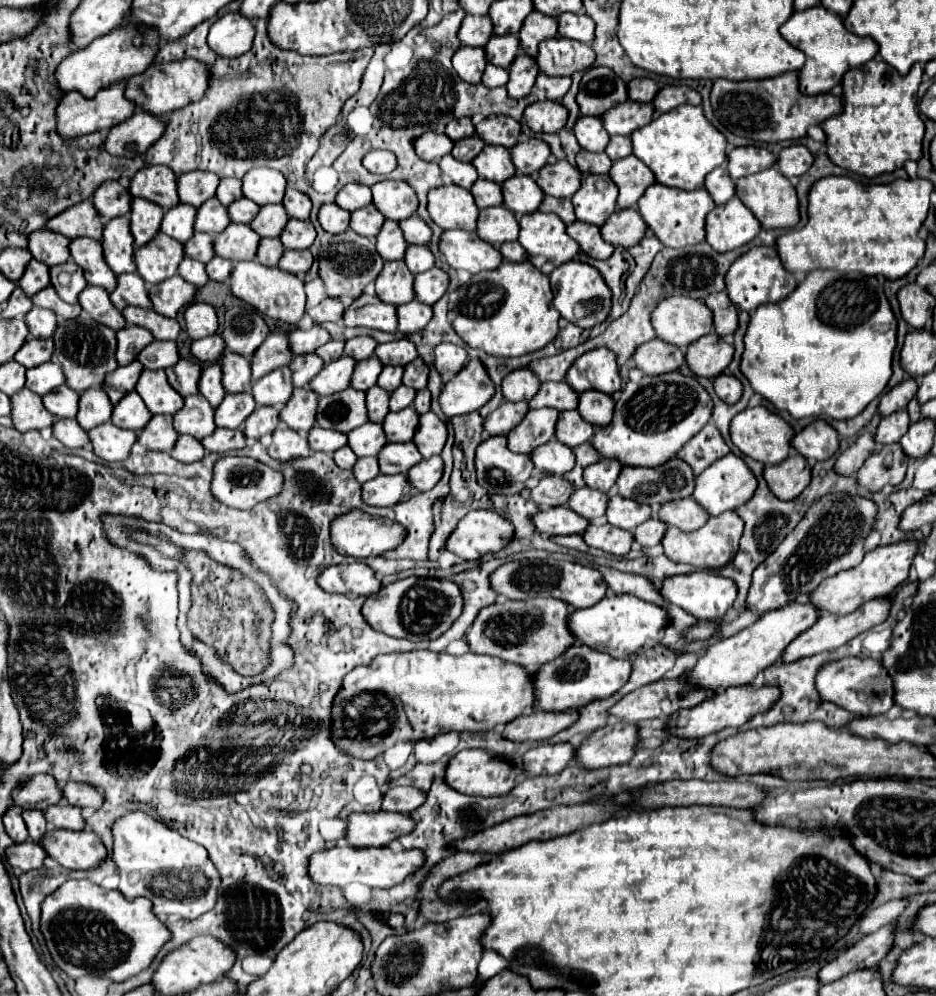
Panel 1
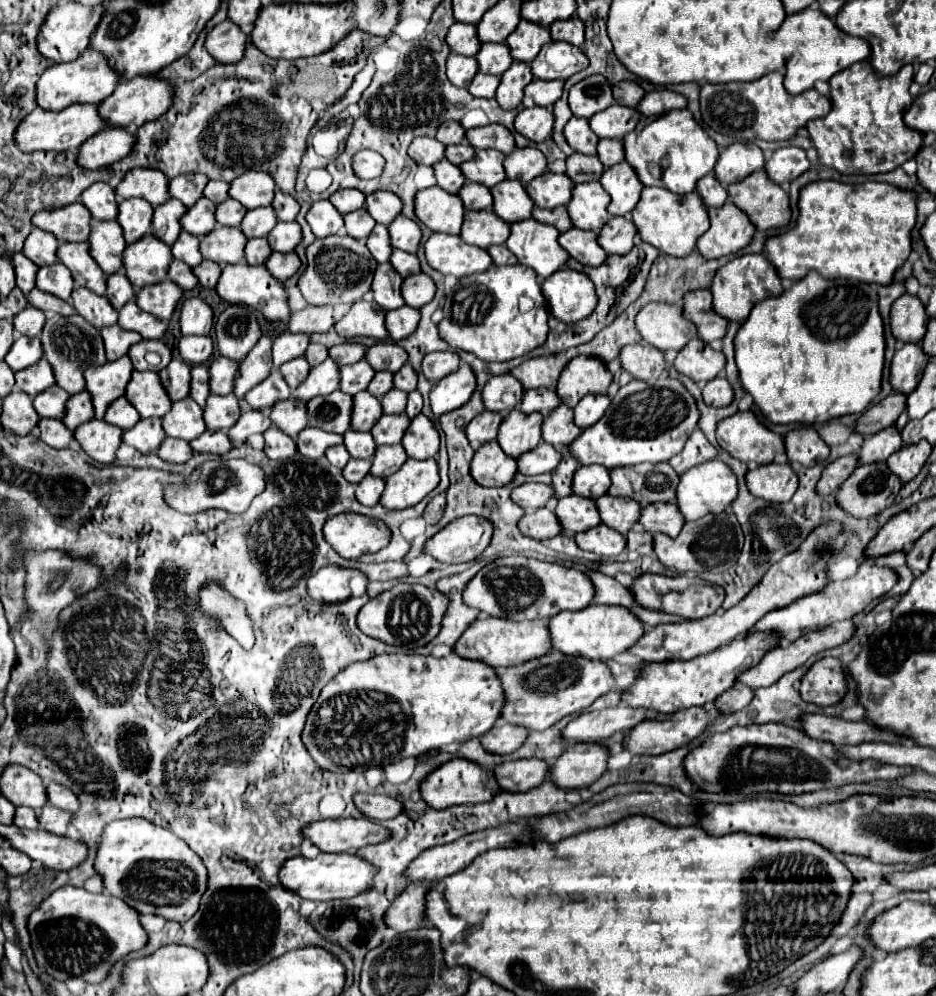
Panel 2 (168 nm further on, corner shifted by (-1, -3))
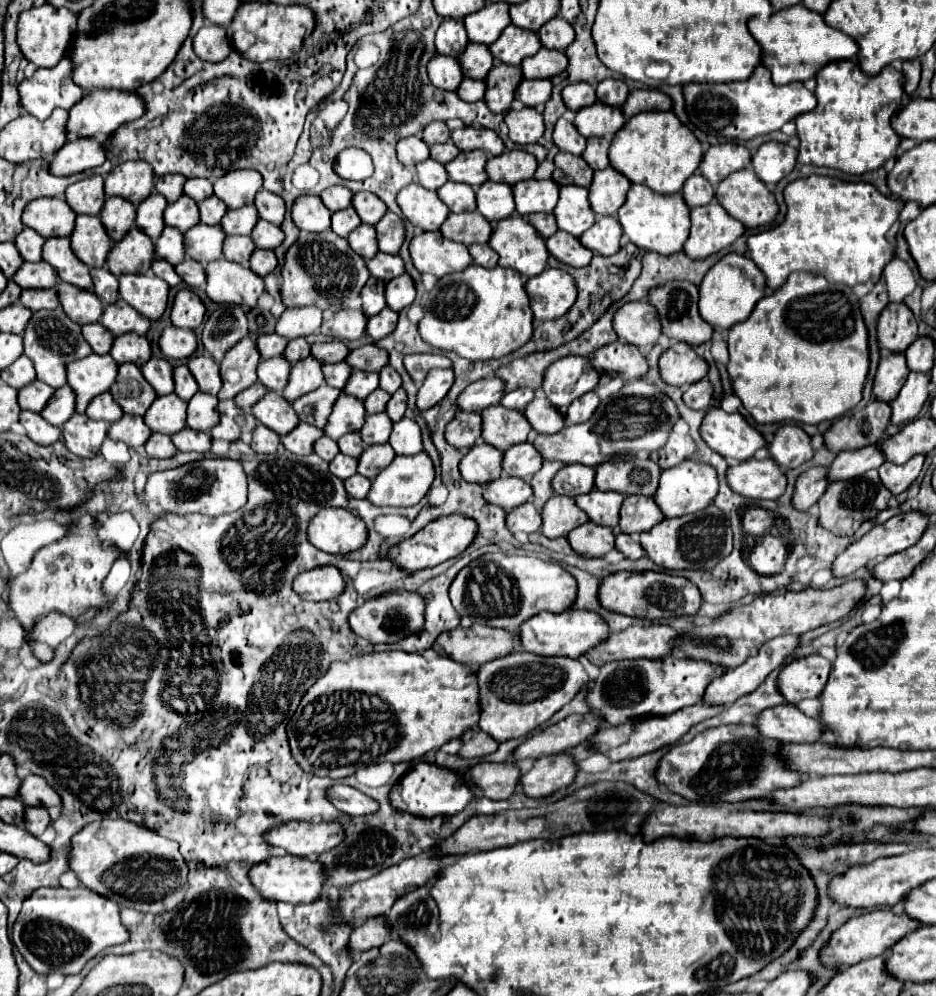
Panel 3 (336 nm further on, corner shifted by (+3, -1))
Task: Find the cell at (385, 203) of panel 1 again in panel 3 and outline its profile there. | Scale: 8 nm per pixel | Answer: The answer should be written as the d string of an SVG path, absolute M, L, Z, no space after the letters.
M368 191L356 193L352 197L352 207L356 209L356 213L362 219L362 223L368 223L368 225L376 225L386 213L386 205L380 203L376 199L376 195L368 193Z

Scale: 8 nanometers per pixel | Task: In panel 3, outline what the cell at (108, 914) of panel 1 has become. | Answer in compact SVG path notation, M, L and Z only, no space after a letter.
M86 887L36 889L24 899L12 931L12 941L26 963L42 975L50 971L76 975L92 957L102 953L106 947L126 943L128 937L128 931L120 923L118 905Z

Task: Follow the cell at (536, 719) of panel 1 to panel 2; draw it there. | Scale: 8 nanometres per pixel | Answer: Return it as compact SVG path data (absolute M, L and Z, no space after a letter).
M498 721L498 723L484 735L482 745L484 745L490 753L504 755L504 753L516 751L516 749L526 741L528 735L530 735L530 731L528 731L526 727L516 727L516 725Z

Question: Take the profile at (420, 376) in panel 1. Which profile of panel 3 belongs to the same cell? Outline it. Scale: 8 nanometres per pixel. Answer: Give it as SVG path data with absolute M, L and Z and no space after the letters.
M386 365L378 375L380 375L380 389L384 389L386 393L390 393L390 395L392 395L396 389L400 389L402 381L400 381L400 375L396 373L396 369L394 369L394 367Z

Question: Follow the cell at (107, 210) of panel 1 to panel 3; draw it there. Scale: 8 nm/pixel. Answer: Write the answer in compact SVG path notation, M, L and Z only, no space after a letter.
M92 175L88 179L72 183L66 189L66 203L78 215L98 215L104 199L104 179L100 175Z

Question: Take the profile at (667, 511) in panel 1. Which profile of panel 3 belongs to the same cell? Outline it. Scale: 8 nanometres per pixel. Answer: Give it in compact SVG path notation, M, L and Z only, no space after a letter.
M626 497L620 507L620 531L626 535L638 535L660 523L664 515L656 507L652 497Z

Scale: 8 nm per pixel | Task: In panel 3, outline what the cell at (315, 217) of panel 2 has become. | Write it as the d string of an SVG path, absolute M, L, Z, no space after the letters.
M300 195L292 205L292 221L302 231L320 233L330 227L330 211L318 195Z

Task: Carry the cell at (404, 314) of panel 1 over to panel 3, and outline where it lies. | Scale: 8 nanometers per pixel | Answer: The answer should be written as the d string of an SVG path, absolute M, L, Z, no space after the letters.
M382 309L378 315L370 317L368 319L368 325L366 325L366 333L374 339L374 341L380 341L384 339L386 335L390 335L396 327L396 321L398 321L398 313L394 313L392 309Z

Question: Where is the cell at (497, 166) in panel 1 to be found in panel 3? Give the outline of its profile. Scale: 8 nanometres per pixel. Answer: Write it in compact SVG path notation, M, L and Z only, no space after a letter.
M460 151L454 161L446 165L450 181L466 183L478 189L484 181L488 181L488 175L484 171L488 157L482 151Z

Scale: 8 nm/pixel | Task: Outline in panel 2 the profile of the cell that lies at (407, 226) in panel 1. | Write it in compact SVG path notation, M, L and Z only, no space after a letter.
M398 215L392 223L390 223L390 239L392 239L392 247L408 251L408 253L416 253L418 245L422 241L422 231L418 227L416 221L408 219L406 215Z

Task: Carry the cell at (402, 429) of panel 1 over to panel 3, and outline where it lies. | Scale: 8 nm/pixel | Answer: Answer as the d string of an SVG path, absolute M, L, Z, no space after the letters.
M376 413L368 415L364 427L360 429L360 437L366 445L376 445L376 443L386 443L392 431L392 421L388 419L386 413Z

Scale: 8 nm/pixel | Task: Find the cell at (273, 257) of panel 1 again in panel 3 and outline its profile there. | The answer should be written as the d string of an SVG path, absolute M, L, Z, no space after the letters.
M232 235L224 239L224 257L228 257L228 261L236 261L240 265L248 265L248 259L252 255L252 251L256 249L256 245L252 243L250 237L244 235Z

